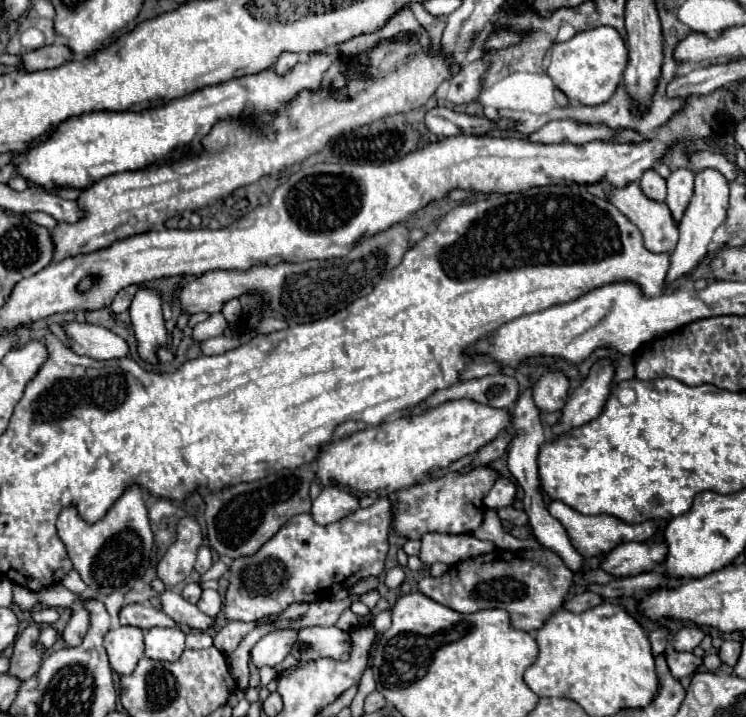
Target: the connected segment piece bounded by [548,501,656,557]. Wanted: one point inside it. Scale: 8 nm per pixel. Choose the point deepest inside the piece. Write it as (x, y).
(590, 535)

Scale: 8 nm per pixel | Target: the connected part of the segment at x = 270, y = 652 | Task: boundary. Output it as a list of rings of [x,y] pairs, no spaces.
[[[284,629],[284,631],[274,631],[274,633],[268,633],[266,637],[262,637],[252,649],[252,663],[258,669],[264,665],[272,665],[272,667],[280,665],[284,661],[284,657],[290,653],[296,633],[298,631],[294,631],[294,629],[292,631]]]

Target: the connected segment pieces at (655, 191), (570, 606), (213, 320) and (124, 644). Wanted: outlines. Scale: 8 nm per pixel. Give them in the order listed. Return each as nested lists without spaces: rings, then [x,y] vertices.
[[[656,169],[644,171],[644,175],[640,177],[640,187],[650,199],[656,199],[656,201],[666,199],[666,181],[662,175],[658,175]]]
[[[586,591],[586,593],[580,593],[580,595],[574,595],[574,597],[566,599],[564,605],[562,605],[562,609],[572,611],[572,613],[582,613],[586,609],[592,609],[592,607],[600,605],[600,603],[602,603],[600,595],[594,595],[590,591]]]
[[[214,313],[214,315],[210,315],[210,319],[206,319],[204,323],[198,323],[194,327],[194,339],[196,341],[204,341],[204,339],[210,339],[210,337],[222,335],[226,327],[228,327],[228,323],[226,323],[224,315],[222,313]]]
[[[116,627],[110,629],[104,637],[104,647],[108,653],[108,661],[112,671],[118,675],[130,675],[144,655],[142,629],[140,627]]]

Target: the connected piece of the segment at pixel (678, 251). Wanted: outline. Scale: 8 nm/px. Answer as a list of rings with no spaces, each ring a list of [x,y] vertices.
[[[718,169],[698,171],[694,195],[692,195],[690,205],[684,211],[684,217],[680,221],[680,239],[678,239],[678,245],[670,257],[672,265],[668,271],[668,281],[674,281],[674,279],[690,273],[702,261],[702,257],[708,253],[708,243],[712,241],[714,231],[726,219],[726,209],[728,209],[728,181],[726,181],[726,177]]]

